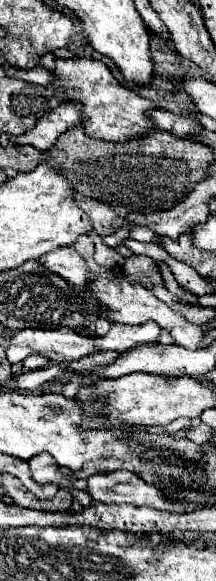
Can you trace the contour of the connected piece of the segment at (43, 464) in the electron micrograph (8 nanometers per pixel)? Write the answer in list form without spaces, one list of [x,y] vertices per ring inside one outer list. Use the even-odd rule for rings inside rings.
[[[35,454],[31,460],[27,460],[29,464],[29,470],[33,474],[33,478],[39,482],[39,484],[45,484],[45,482],[53,482],[53,484],[59,484],[63,488],[71,488],[71,480],[61,476],[59,472],[59,466],[55,464],[55,460],[49,456],[49,454]]]

